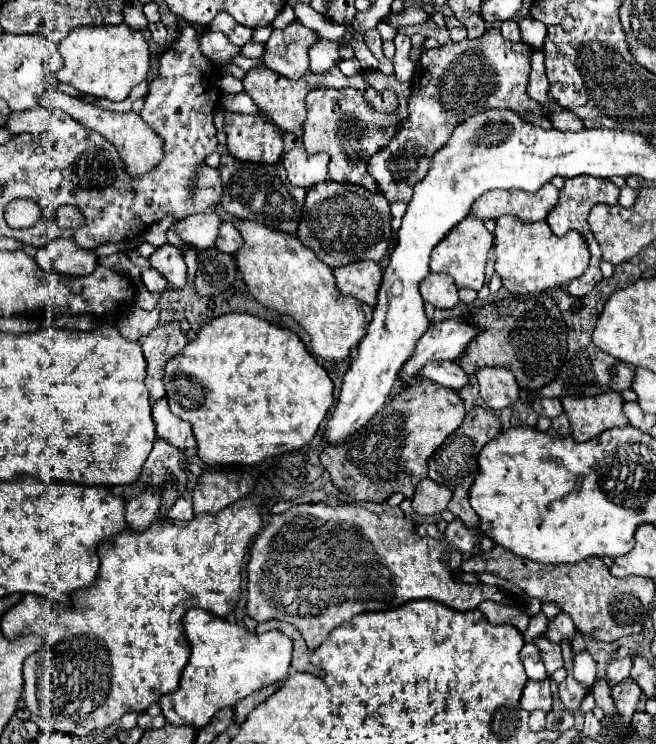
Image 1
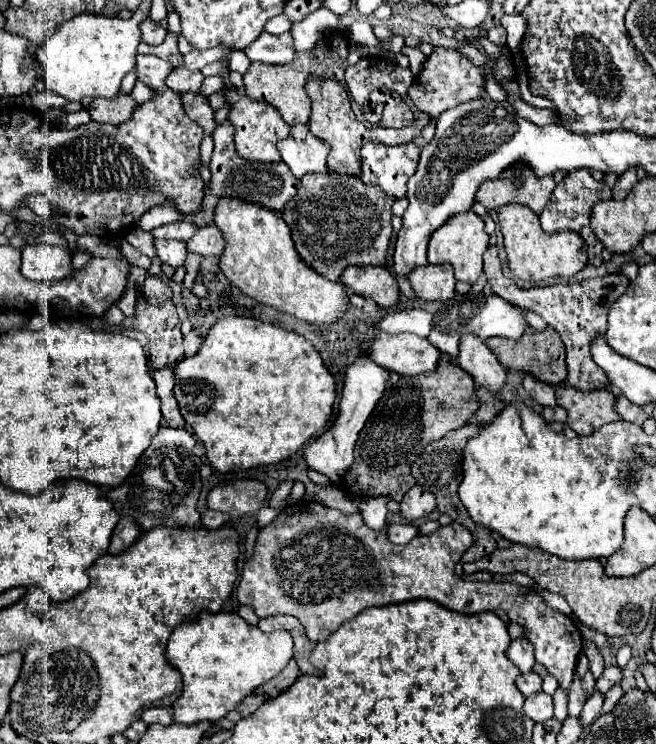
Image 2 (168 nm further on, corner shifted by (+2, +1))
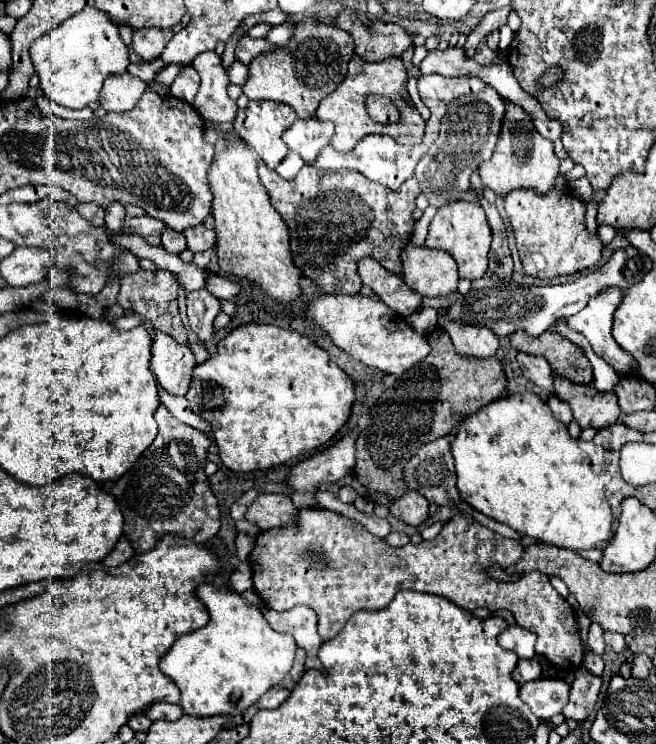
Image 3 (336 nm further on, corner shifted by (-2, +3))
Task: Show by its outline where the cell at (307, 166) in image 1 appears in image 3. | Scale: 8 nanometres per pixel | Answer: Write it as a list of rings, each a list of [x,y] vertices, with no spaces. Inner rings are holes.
[[[312,117],[312,119],[298,119],[282,135],[282,139],[290,151],[300,153],[302,159],[310,163],[316,159],[318,151],[330,143],[332,135],[334,135],[334,123]]]

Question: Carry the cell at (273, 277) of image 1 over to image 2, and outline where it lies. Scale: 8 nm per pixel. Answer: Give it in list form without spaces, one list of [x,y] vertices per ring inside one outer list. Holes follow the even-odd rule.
[[[224,197],[216,205],[214,223],[226,239],[220,269],[242,293],[318,327],[340,321],[350,309],[346,287],[340,281],[324,279],[298,257],[290,229],[278,213],[254,203]]]

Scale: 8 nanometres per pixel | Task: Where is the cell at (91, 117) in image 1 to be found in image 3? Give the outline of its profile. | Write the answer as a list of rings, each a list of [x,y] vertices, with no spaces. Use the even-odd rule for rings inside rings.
[[[120,73],[106,77],[106,85],[102,85],[100,93],[100,105],[106,111],[122,113],[136,107],[144,91],[148,89],[148,83],[132,73]]]

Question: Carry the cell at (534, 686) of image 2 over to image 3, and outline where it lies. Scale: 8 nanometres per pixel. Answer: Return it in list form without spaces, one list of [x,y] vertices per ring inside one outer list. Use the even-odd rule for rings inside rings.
[[[530,659],[530,661],[518,661],[518,665],[516,665],[516,669],[514,669],[514,673],[512,673],[512,677],[514,677],[514,681],[518,683],[518,685],[524,685],[524,683],[528,683],[528,681],[534,681],[534,679],[538,679],[542,675],[542,667],[540,667],[540,663],[538,663],[538,659]]]

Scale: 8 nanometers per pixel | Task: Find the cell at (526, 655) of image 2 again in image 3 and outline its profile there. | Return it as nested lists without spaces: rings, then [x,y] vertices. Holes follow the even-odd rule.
[[[508,625],[506,631],[500,633],[498,643],[500,643],[500,647],[518,653],[520,659],[532,659],[536,655],[534,653],[534,643],[536,643],[534,633],[530,633],[528,629],[522,629],[518,625]]]

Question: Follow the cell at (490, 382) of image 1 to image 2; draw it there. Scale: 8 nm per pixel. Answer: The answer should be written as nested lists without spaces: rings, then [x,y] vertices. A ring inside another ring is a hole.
[[[464,335],[460,339],[460,367],[472,375],[474,383],[488,393],[496,395],[506,383],[506,369],[500,365],[496,355],[484,345],[482,339],[474,335]]]

